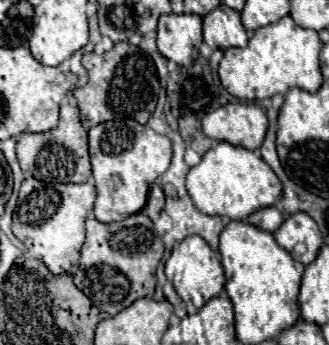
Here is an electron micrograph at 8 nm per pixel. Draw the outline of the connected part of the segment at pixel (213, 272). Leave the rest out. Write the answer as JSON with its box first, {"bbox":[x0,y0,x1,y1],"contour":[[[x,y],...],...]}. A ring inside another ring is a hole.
{"bbox":[165,235,225,309],"contour":[[[189,235],[173,247],[171,257],[165,263],[165,275],[175,285],[175,291],[181,299],[186,303],[193,301],[197,309],[203,307],[209,299],[217,297],[225,287],[225,273],[223,273],[221,259],[199,235]]]}

